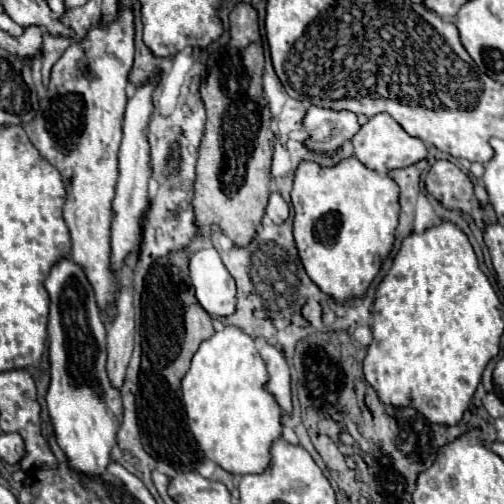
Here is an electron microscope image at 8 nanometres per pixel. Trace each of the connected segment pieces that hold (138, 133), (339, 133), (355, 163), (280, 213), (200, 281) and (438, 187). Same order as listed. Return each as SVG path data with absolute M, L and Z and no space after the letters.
M156 78L136 88L124 114L124 136L122 136L122 146L120 146L120 178L116 184L114 222L112 222L112 268L114 272L118 272L118 268L122 266L124 258L130 252L140 248L140 232L142 232L140 216L144 214L144 208L148 204L148 180L152 174L148 142L146 142L146 126L152 116L154 86L156 86Z
M310 106L306 110L304 126L310 132L306 140L308 148L310 144L312 148L316 148L320 142L332 138L330 152L336 152L336 148L342 146L344 140L350 140L360 130L360 124L354 112L330 110L330 108L318 108L318 106Z
M350 156L336 166L320 166L310 160L302 160L294 172L292 184L294 206L294 240L300 252L300 260L308 276L336 302L346 304L352 296L362 298L366 288L378 274L384 258L392 250L394 232L398 226L398 184L388 174L378 174L366 168L358 158Z
M278 192L270 194L268 206L266 206L266 214L272 218L274 224L282 224L288 218L288 204L284 202L284 198Z
M200 248L192 252L190 256L190 278L196 288L196 298L202 304L202 308L212 316L226 316L236 310L236 284L226 266L220 260L220 254L216 248Z
M438 160L430 168L426 176L426 188L446 208L458 208L464 214L472 216L478 226L484 226L482 216L488 216L492 222L496 222L492 206L484 210L478 206L472 180L450 160Z

